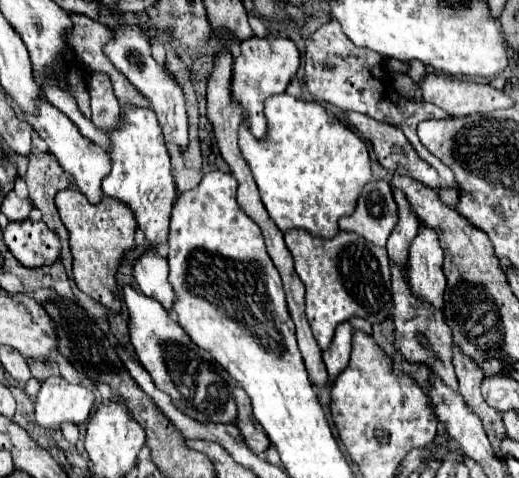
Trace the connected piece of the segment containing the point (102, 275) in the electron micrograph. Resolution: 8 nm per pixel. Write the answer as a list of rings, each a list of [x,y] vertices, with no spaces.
[[[74,186],[56,196],[56,206],[70,234],[76,286],[112,312],[120,312],[122,300],[116,286],[116,274],[126,254],[136,248],[136,220],[130,208],[114,198],[102,198],[100,204],[88,204],[86,196],[82,196]]]

